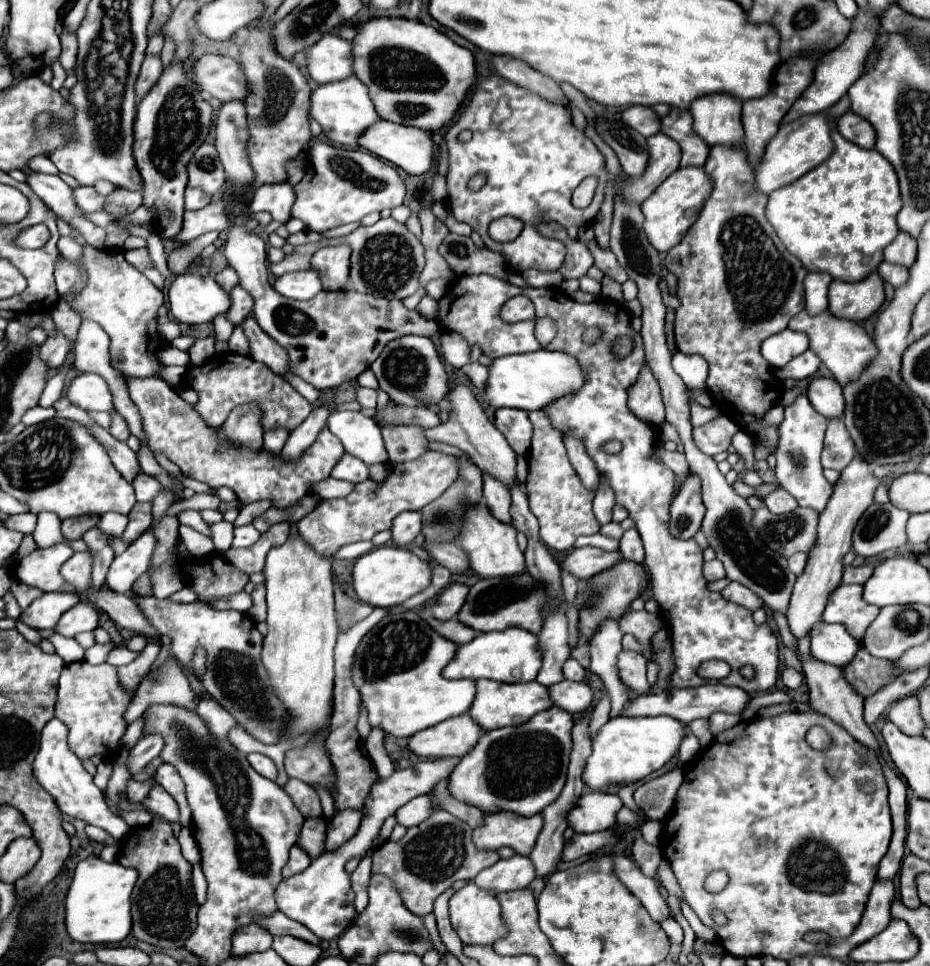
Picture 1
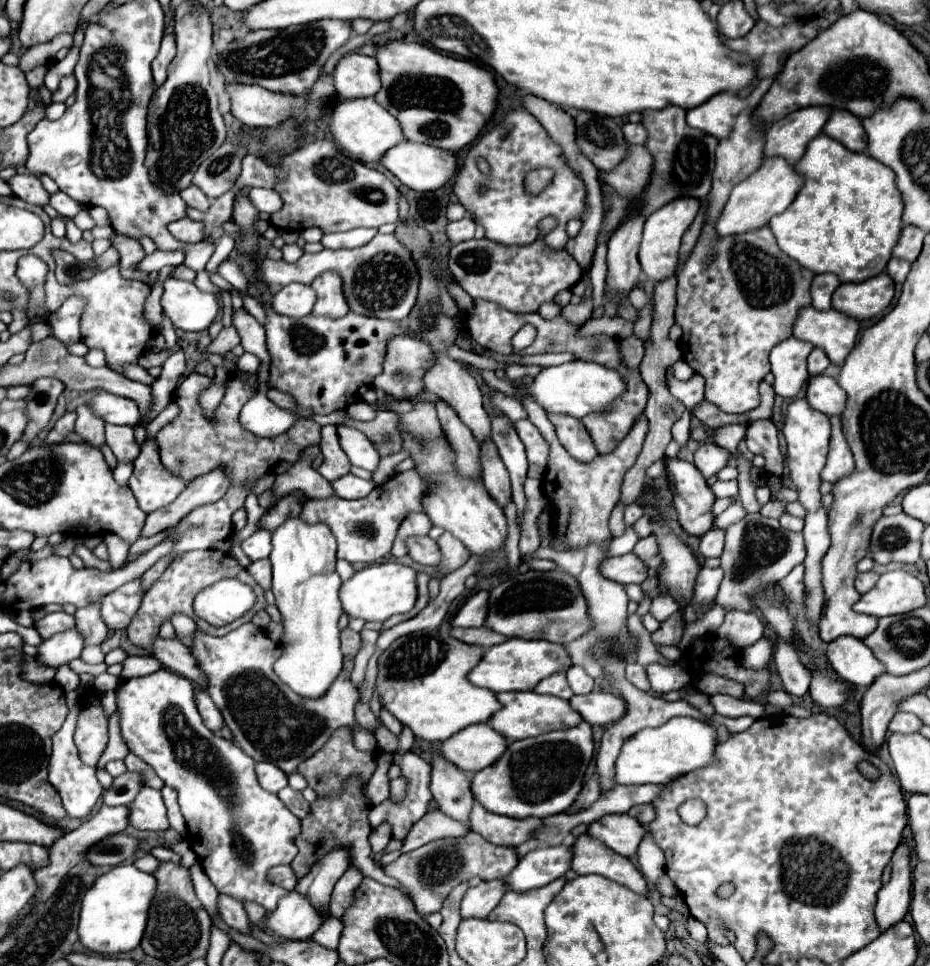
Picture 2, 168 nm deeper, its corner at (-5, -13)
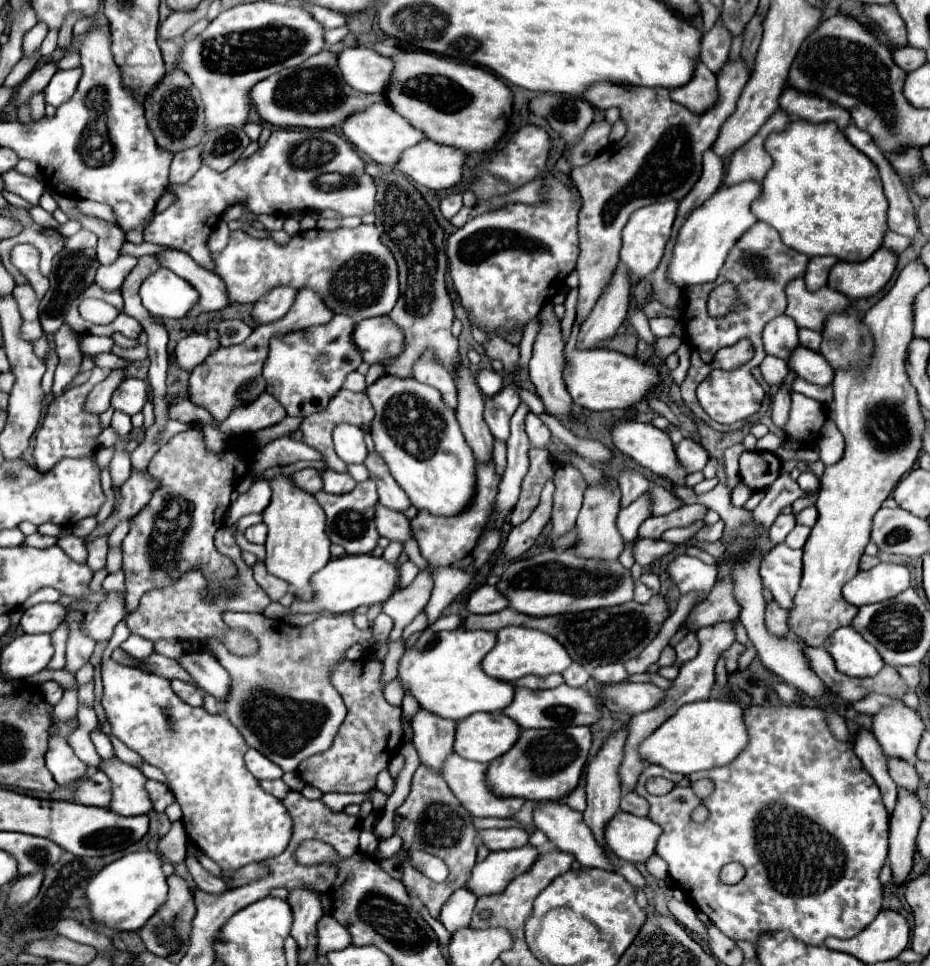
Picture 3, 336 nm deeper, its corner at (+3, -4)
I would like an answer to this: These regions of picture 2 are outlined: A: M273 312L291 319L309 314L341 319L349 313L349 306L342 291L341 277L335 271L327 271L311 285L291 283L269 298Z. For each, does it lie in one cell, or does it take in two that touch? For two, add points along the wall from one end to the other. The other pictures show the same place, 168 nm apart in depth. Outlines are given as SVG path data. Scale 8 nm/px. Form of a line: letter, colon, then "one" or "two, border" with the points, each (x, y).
A: two, border (310, 285), (316, 296), (310, 313)

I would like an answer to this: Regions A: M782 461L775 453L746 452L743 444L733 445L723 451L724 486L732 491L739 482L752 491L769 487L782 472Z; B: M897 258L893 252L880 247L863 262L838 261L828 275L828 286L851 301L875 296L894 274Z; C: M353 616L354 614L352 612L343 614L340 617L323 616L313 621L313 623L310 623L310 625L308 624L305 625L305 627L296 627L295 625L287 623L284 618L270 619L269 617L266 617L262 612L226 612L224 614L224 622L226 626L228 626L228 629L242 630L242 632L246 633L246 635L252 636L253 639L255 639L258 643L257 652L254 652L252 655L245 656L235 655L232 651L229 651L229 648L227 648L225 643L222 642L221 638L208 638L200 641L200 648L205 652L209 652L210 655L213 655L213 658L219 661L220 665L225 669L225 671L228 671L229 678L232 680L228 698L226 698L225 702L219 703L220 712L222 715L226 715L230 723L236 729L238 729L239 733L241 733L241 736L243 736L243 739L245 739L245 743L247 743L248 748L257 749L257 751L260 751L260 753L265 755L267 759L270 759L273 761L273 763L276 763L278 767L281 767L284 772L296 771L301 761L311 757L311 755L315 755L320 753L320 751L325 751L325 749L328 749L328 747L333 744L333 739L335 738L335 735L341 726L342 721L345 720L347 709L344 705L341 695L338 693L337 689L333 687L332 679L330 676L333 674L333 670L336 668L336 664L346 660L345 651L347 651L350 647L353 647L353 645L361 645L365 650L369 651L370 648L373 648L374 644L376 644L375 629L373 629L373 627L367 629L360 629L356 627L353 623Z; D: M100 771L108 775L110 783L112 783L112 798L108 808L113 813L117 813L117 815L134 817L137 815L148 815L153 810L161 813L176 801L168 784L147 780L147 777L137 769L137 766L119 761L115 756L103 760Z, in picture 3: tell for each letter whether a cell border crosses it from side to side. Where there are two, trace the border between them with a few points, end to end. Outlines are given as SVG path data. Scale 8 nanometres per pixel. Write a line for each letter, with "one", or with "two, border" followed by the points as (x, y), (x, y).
A: two, border (745, 452), (737, 460), (738, 475), (742, 481)
B: one
C: one
D: two, border (148, 780), (144, 786), (153, 809)

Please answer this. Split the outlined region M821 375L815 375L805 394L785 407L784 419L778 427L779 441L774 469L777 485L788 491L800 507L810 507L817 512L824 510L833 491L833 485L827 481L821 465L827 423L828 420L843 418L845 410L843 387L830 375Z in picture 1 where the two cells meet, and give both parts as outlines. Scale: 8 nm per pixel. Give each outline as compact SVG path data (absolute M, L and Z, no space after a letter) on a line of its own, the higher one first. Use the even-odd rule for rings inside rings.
M824 374L826 377L820 377L821 375L815 375L807 386L805 394L810 404L827 420L843 418L845 410L843 387L830 375Z
M806 394L797 397L784 410L784 419L778 427L779 441L775 452L776 466L774 474L777 485L788 491L800 507L810 507L822 512L833 491L823 474L821 452L828 420L817 413Z

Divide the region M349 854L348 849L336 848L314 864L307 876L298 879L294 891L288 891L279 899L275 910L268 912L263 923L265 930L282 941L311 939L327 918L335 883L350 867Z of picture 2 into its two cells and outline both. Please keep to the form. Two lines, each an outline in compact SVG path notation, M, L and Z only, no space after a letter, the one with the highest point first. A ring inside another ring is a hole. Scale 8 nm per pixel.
M336 848L311 867L307 876L298 879L294 891L309 899L311 906L327 915L335 883L350 867L348 849Z
M295 891L279 899L273 912L268 912L263 926L282 941L309 940L324 924L327 915L311 906L309 899Z

